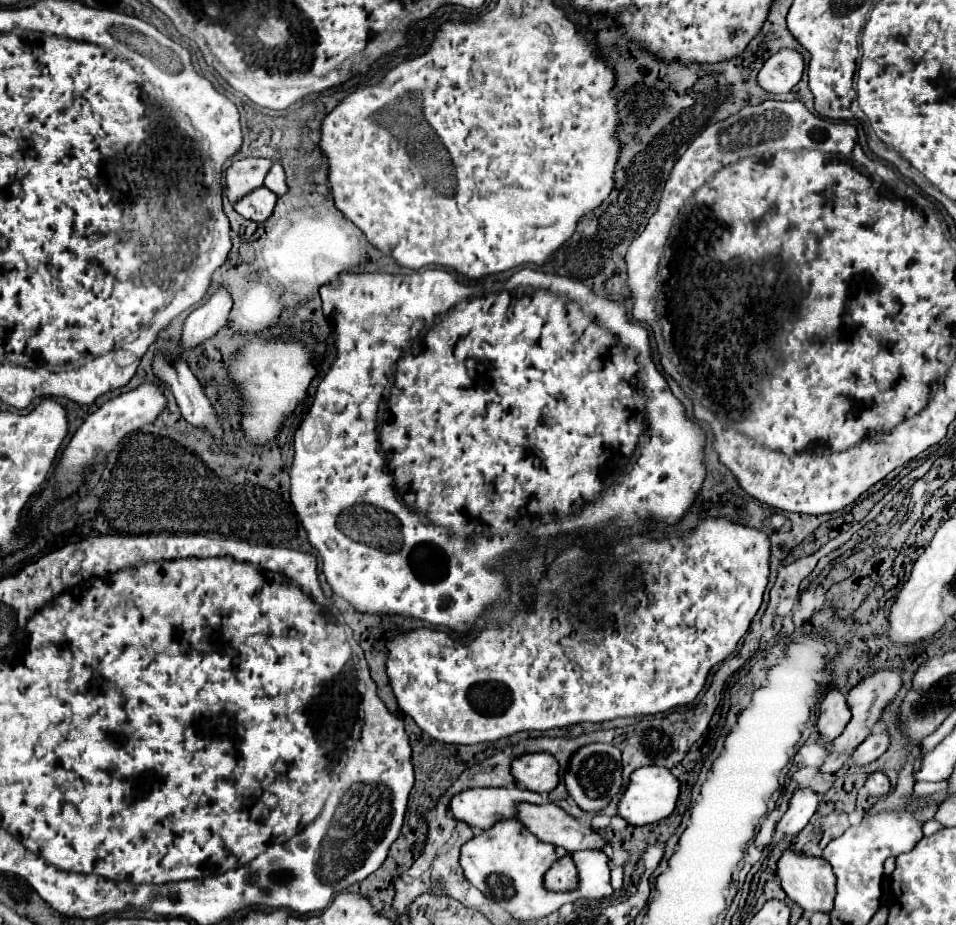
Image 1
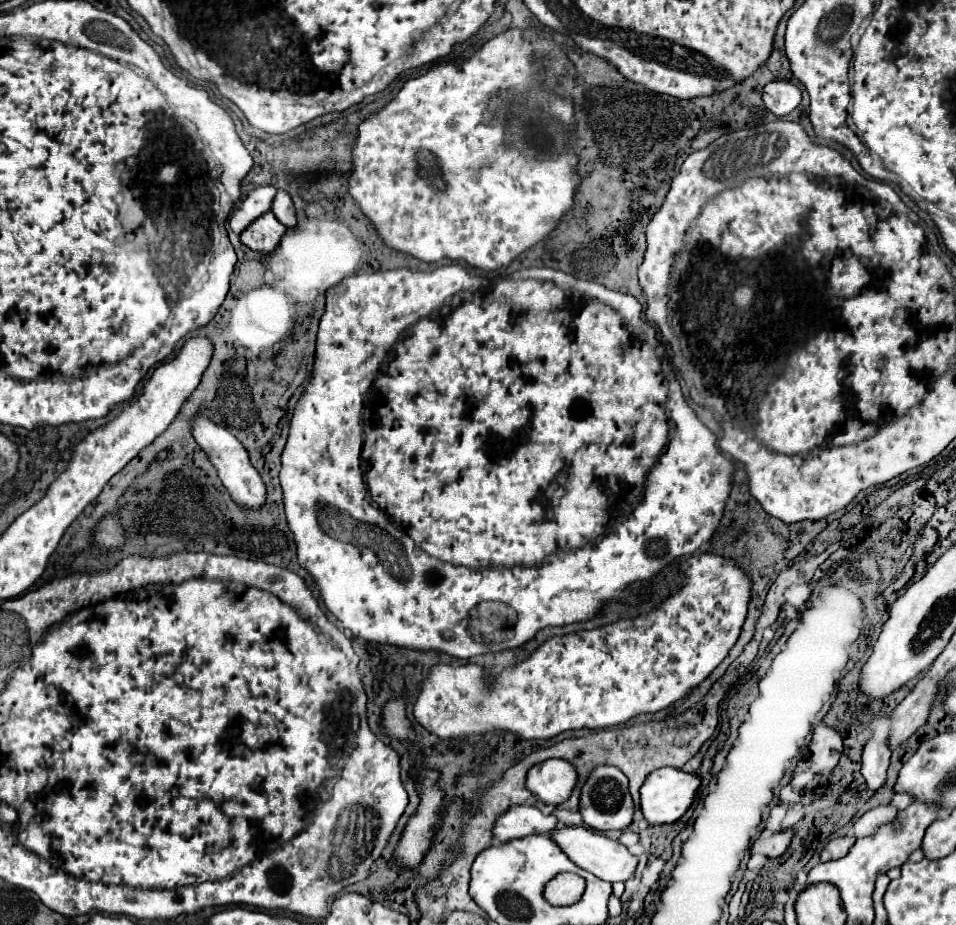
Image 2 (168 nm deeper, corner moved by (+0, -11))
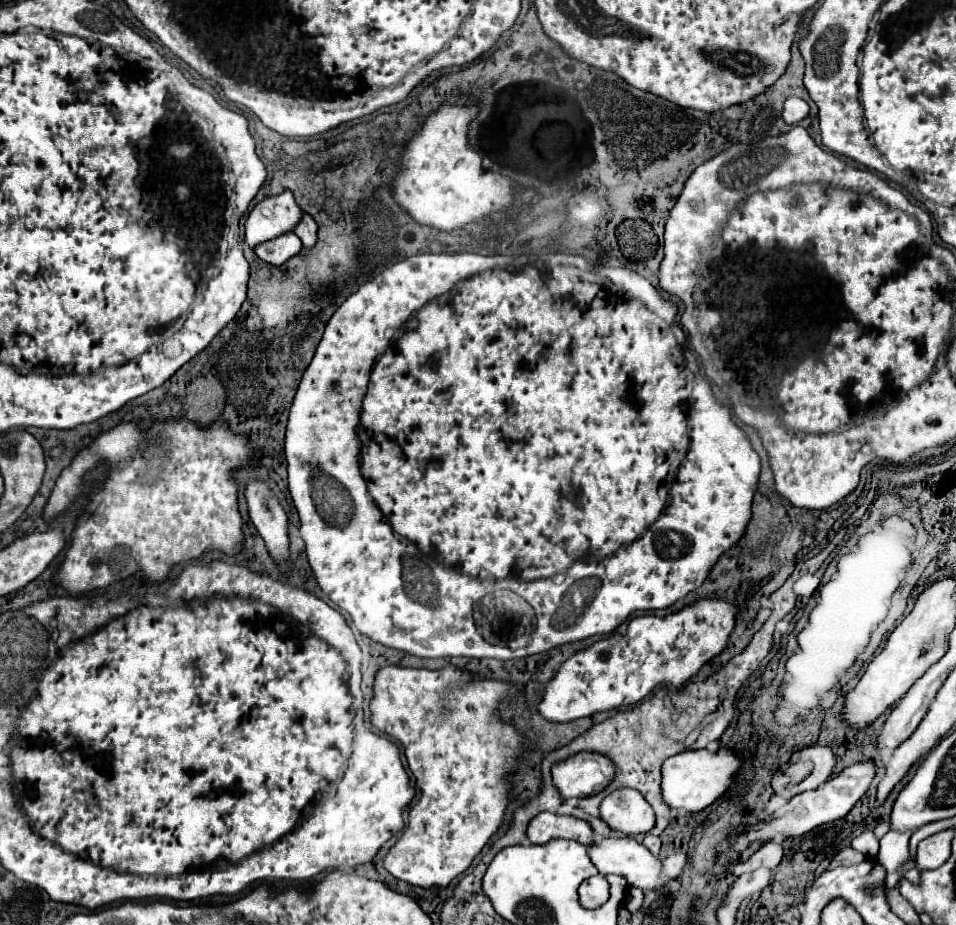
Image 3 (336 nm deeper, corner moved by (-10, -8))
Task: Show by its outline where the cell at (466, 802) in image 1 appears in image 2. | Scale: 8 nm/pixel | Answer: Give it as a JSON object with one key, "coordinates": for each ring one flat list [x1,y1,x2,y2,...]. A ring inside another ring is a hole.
{"coordinates":[[514,805,496,817,492,827,494,843,506,843,510,839,526,837,532,833,550,833,558,825,554,815,546,815,536,805]]}

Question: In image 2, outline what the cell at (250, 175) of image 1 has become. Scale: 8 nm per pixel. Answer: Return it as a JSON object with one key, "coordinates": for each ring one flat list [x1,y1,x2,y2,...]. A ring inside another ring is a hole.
{"coordinates":[[262,185,262,187,256,187,256,189,248,191,248,195,238,205,238,209,234,209,232,215,230,215,232,231,234,233,244,231,256,217,266,213,270,209,270,205,272,205,274,195,276,195,274,185]]}

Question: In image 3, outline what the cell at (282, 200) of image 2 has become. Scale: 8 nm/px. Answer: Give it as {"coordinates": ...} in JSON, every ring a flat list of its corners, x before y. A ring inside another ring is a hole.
{"coordinates":[[304,214,302,224,298,224,298,226,296,226,294,234,302,240,304,248,312,248,312,246,316,244,316,222,314,222,308,214]]}

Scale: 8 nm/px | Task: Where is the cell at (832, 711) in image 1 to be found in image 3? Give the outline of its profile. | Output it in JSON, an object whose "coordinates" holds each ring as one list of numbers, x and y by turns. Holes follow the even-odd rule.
{"coordinates":[[808,746,808,748,800,750,798,756,802,762,810,762,812,768,810,768,810,774,802,782,794,784,790,796,806,792,806,790,816,790,820,784,824,784,828,780,828,776,832,774,832,768,836,764,836,756,828,746]]}

